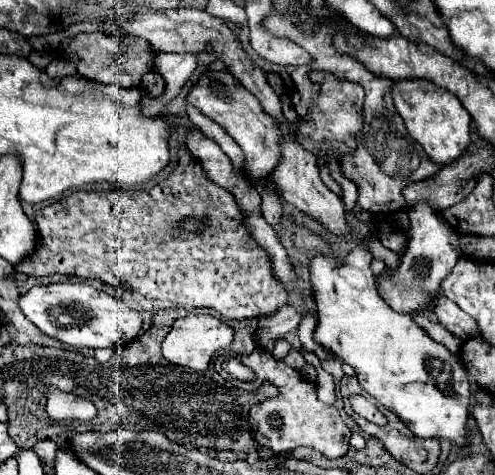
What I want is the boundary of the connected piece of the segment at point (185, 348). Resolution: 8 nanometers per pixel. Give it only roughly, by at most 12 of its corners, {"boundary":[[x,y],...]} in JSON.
{"boundary":[[209,314],[177,318],[163,340],[171,364],[205,370],[233,328]]}

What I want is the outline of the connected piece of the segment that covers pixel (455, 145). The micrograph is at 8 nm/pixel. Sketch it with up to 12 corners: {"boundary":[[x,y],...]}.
{"boundary":[[397,80],[395,108],[435,164],[471,144],[471,116],[427,80]]}

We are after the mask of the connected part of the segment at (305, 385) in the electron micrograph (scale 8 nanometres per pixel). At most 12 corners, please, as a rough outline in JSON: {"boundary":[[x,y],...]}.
{"boundary":[[263,350],[257,378],[279,398],[251,410],[253,436],[275,454],[349,450],[351,430],[317,386]]}

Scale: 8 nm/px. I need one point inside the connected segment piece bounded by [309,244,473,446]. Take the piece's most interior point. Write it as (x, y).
(388, 351)

